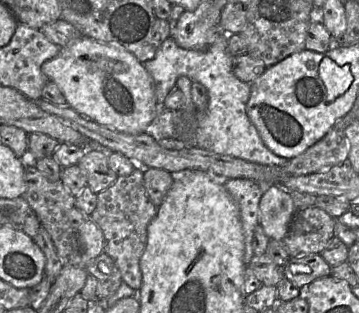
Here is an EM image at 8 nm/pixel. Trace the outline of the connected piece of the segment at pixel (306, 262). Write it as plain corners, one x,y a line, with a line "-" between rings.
308,254
290,258
283,267
283,272
285,278
301,290
301,295
304,295
304,290
312,281
330,276
331,269
320,254

